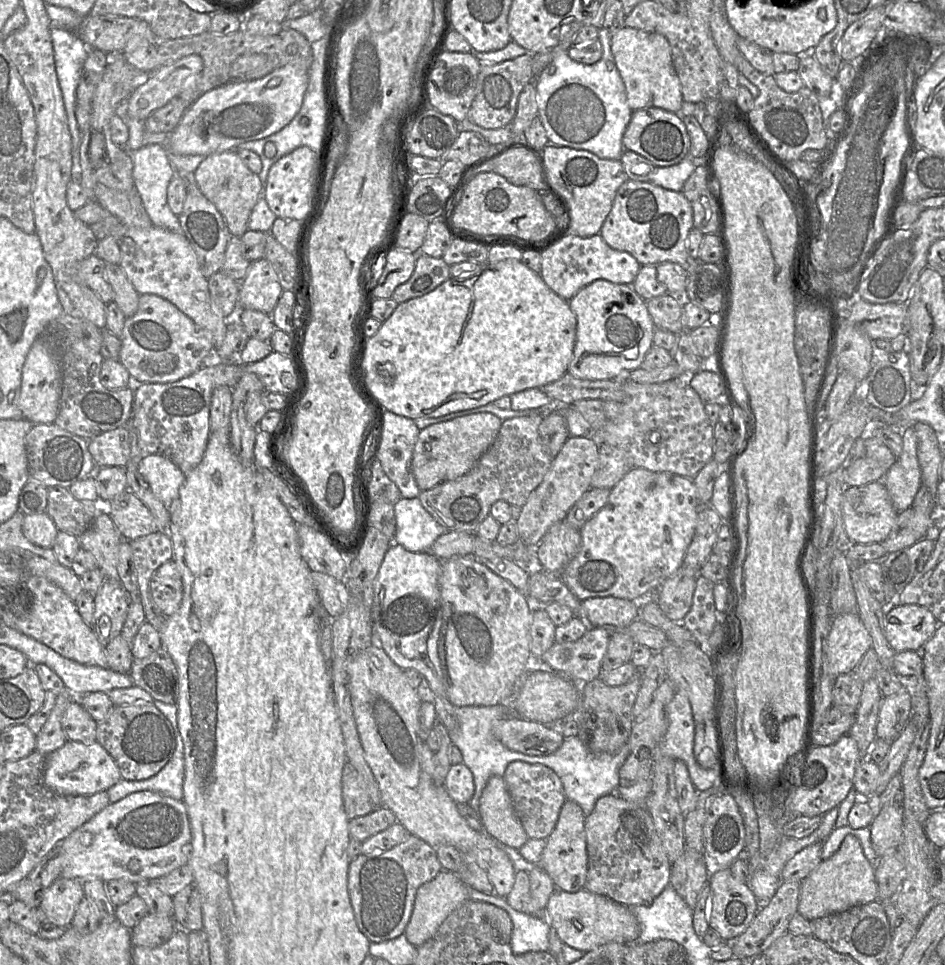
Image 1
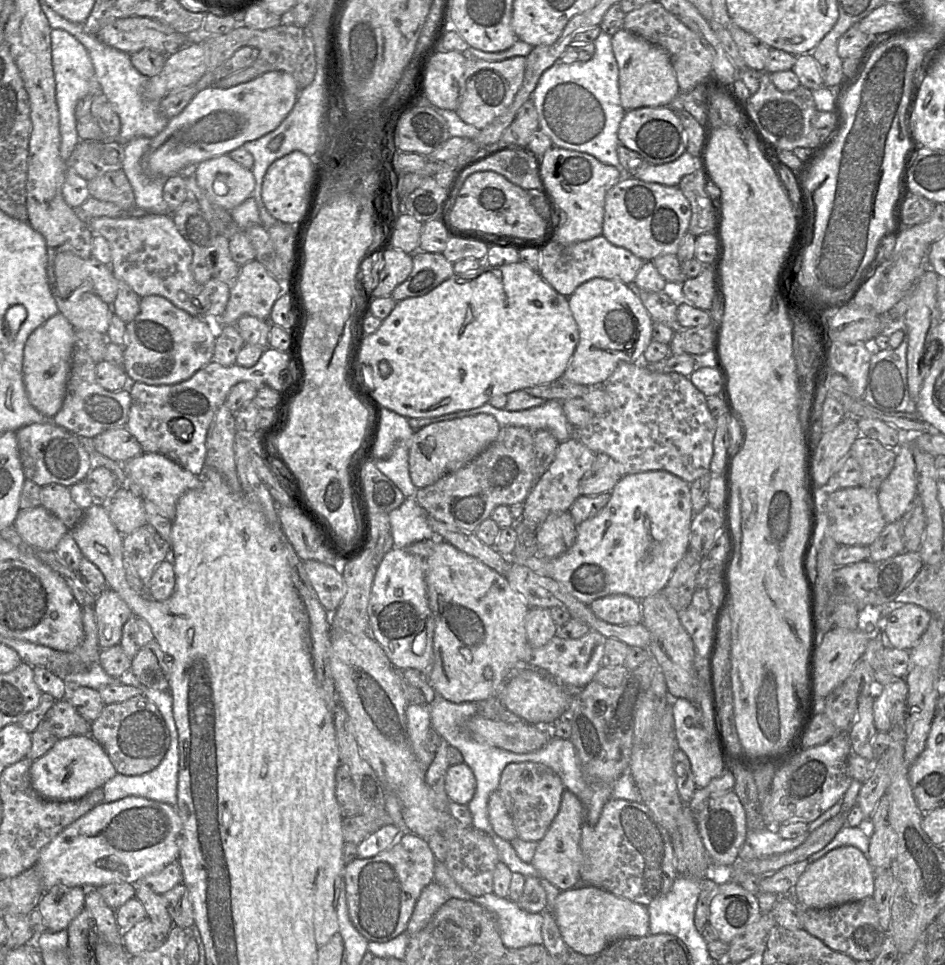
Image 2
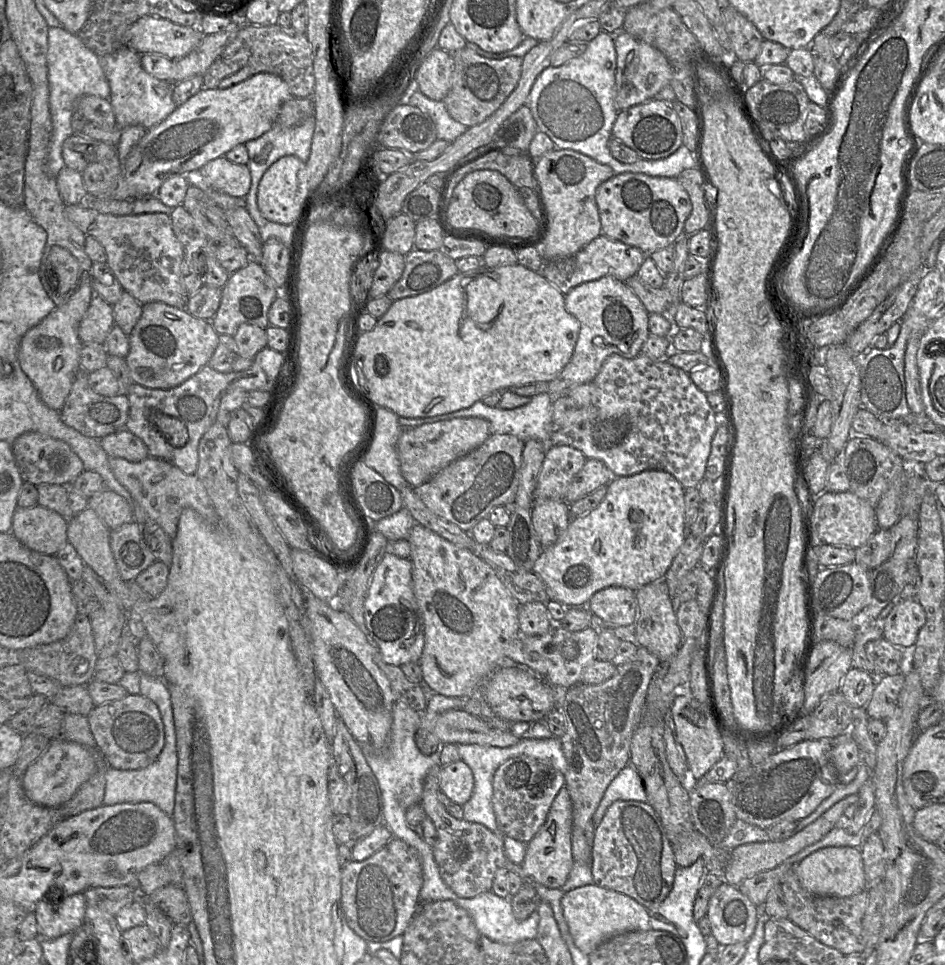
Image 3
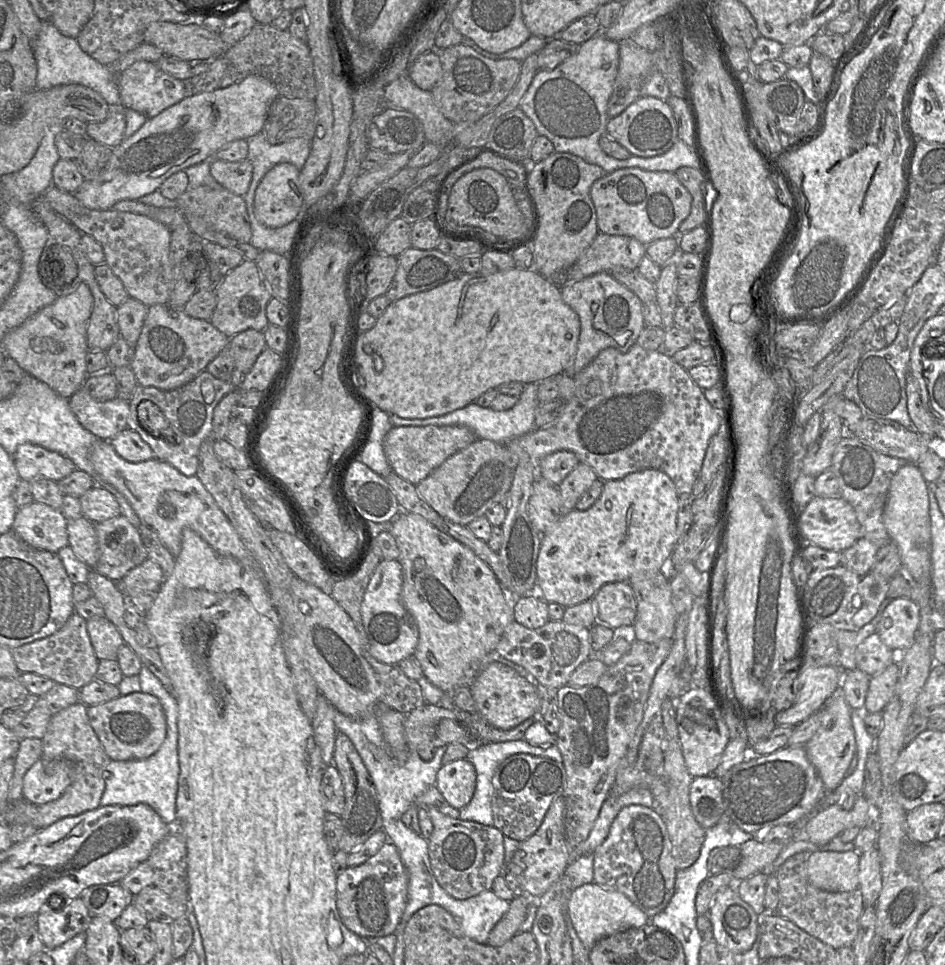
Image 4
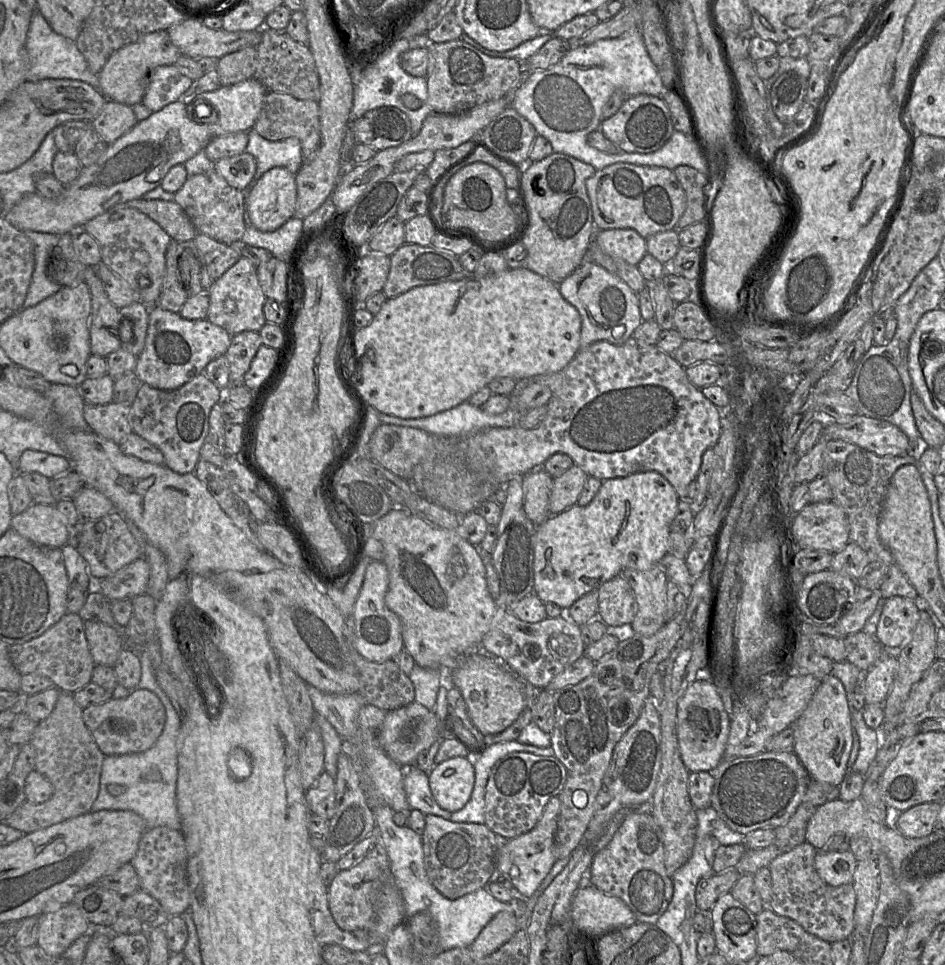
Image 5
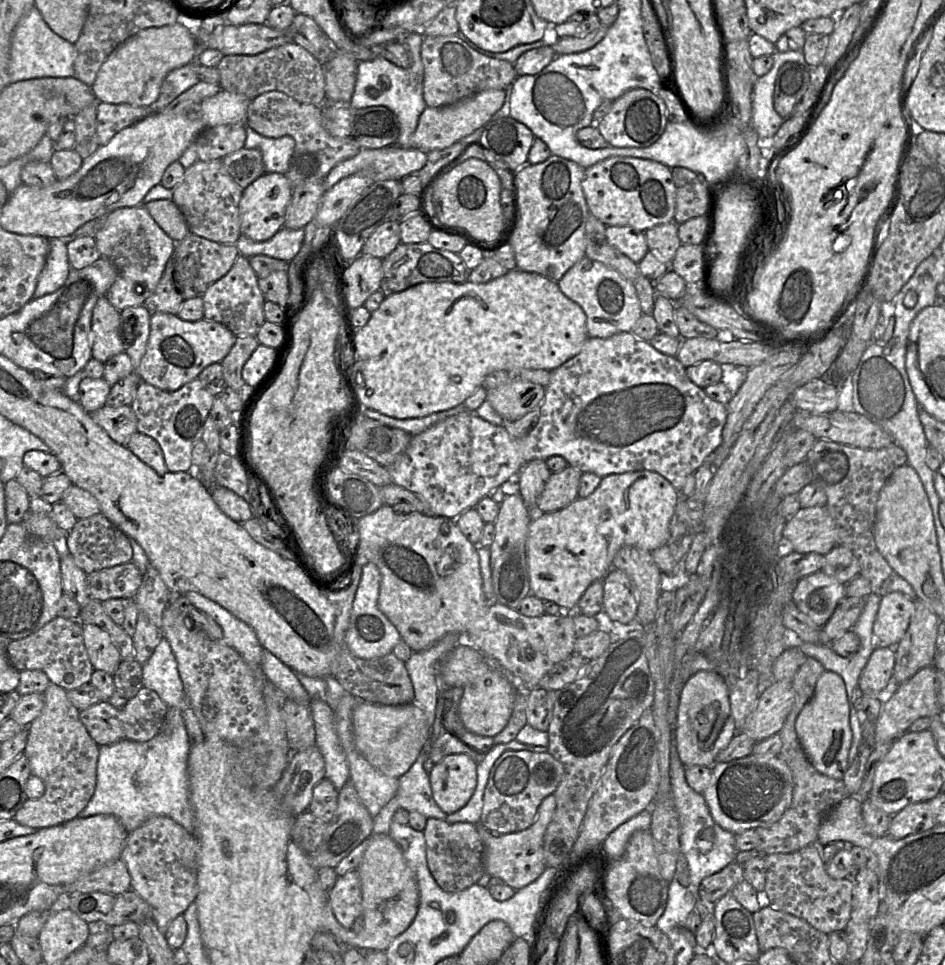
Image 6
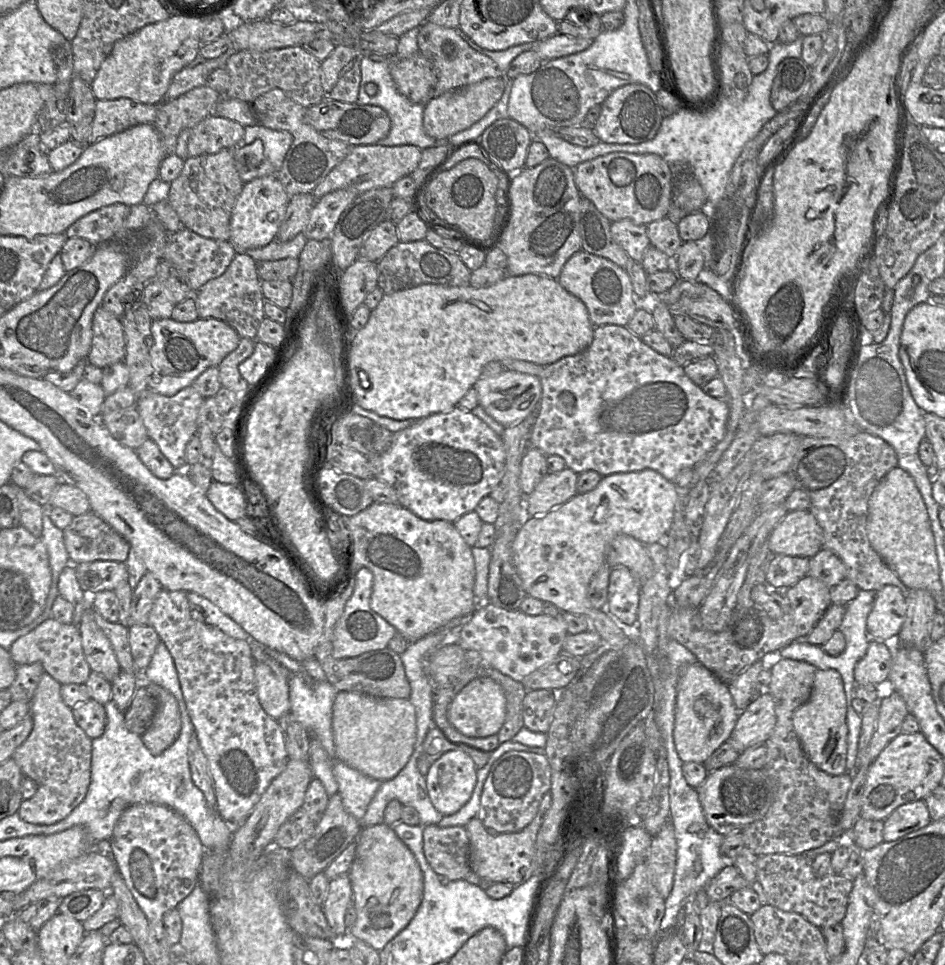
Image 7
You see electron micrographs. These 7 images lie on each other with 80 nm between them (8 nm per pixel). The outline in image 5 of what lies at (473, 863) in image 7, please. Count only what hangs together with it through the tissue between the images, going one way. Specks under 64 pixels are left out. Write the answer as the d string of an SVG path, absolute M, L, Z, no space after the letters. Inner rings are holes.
M558 796L552 797L545 805L540 819L530 831L510 839L498 847L496 854L497 874L508 876L514 888L524 898L535 894L557 861L553 847L559 812L560 800Z

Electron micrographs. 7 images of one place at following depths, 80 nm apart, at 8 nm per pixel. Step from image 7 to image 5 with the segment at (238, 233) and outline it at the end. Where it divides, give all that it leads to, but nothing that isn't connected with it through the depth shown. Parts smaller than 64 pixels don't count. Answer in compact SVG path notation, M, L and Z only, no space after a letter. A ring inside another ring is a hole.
M284 167L265 172L247 196L251 223L262 232L273 232L294 217L296 203L296 174Z

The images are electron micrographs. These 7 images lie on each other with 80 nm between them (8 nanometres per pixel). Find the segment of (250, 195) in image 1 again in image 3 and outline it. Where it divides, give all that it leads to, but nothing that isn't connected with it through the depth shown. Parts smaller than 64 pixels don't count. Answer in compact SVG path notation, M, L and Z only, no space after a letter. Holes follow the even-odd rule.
M221 156L209 161L201 171L208 184L219 192L245 198L250 190L252 177L247 164L237 164Z

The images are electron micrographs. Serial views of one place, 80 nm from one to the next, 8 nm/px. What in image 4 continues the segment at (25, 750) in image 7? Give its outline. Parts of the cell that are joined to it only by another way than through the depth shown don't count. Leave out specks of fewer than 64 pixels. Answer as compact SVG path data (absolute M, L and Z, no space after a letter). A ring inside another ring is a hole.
M77 702L54 714L49 722L42 740L42 756L45 760L57 758L69 759L74 763L75 772L70 785L56 800L36 805L21 799L9 803L8 809L2 814L1 821L7 826L13 824L32 824L44 829L60 819L77 816L100 807L101 797L105 789L104 772L110 761L100 741L93 731L88 715L88 706Z

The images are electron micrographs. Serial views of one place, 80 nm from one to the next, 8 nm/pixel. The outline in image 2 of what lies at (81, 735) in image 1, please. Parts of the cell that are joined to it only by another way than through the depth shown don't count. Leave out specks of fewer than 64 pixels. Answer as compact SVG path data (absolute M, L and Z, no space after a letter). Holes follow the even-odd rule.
M66 698L53 704L44 721L50 724L50 730L58 739L90 733L91 722L85 720Z

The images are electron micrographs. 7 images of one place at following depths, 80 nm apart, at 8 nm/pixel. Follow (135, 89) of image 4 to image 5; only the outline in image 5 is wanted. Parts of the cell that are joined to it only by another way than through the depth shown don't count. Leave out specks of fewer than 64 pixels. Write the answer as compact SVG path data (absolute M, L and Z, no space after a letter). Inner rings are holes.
M174 64L157 66L149 72L141 104L153 113L160 111L178 101L192 82L193 80L183 75Z

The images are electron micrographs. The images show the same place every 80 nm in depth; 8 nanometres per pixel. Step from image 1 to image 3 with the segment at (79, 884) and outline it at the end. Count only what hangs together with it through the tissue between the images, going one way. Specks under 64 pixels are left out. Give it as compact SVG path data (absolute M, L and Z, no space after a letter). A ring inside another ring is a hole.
M51 889L46 897L40 900L31 909L36 917L39 933L38 936L48 939L58 938L66 933L74 932L77 929L81 928L85 923L85 912L87 907L83 892L64 897L58 891L55 891L55 893L51 893L54 890L61 889Z

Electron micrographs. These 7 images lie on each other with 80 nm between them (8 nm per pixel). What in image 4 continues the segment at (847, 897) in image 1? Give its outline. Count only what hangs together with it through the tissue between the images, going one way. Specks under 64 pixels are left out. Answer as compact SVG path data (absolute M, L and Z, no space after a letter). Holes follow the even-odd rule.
M817 850L807 862L809 881L829 892L848 892L859 888L860 853L851 851Z

